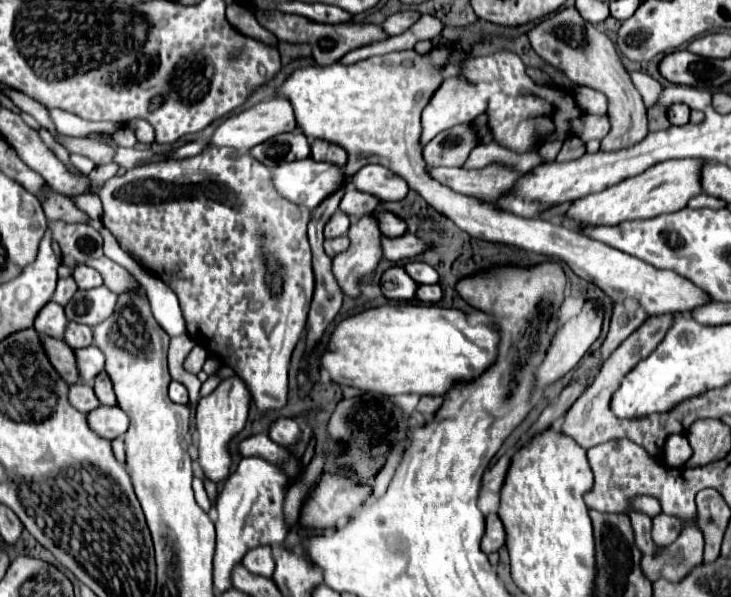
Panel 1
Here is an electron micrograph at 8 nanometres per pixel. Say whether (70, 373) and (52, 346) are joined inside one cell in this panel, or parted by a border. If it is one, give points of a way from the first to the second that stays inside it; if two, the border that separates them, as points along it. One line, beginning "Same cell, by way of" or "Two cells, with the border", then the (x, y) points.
Same cell, by way of (68, 358)

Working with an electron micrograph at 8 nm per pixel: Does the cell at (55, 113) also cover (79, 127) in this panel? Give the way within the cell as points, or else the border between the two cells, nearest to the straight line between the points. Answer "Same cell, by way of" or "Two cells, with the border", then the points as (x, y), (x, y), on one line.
Same cell, by way of (67, 123)

